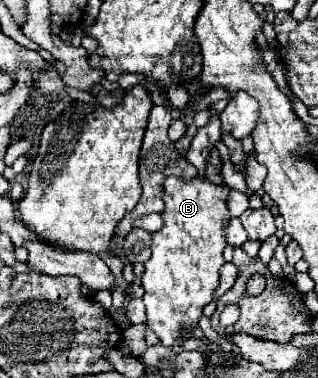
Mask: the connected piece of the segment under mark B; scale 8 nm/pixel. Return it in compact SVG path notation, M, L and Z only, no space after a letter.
M166 177L162 189L164 189L164 197L162 197L164 225L156 233L152 233L152 245L150 245L152 257L144 265L146 271L142 275L142 287L146 291L142 301L146 305L148 327L160 337L162 345L172 345L180 337L184 325L196 325L200 321L204 305L212 301L212 293L218 287L220 267L224 265L222 251L226 247L224 227L230 221L230 213L226 207L226 197L230 189L226 185L214 185L204 177L194 177L190 181L182 181L178 177Z

